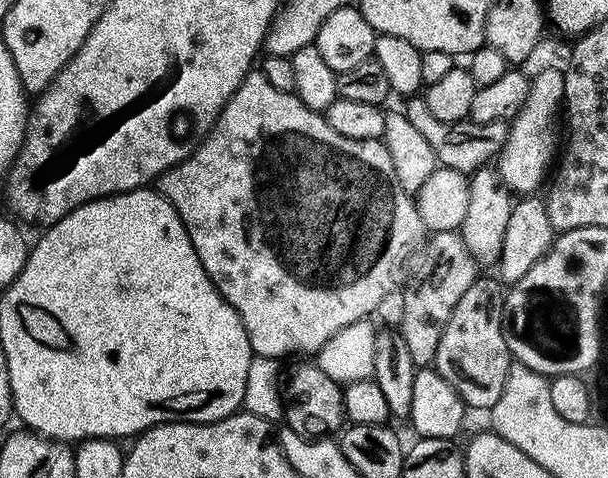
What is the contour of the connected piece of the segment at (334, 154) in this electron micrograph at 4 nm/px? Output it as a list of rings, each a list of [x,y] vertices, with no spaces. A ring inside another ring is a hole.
[[[251,68],[246,73],[240,88],[236,88],[228,104],[222,106],[220,116],[214,122],[210,133],[195,145],[193,154],[159,176],[156,189],[170,201],[172,208],[176,208],[180,220],[186,225],[192,248],[196,248],[196,256],[200,256],[200,264],[204,264],[212,284],[240,316],[248,332],[250,347],[259,358],[281,359],[281,354],[288,353],[290,346],[294,350],[317,352],[329,338],[336,336],[336,332],[348,328],[348,324],[369,319],[370,313],[394,289],[399,289],[408,267],[423,249],[424,239],[428,234],[425,224],[420,220],[415,199],[406,194],[404,188],[400,188],[400,180],[396,180],[396,168],[392,168],[392,156],[388,156],[385,142],[351,140],[348,136],[340,136],[340,132],[335,132],[332,124],[328,124],[325,113],[308,108],[295,93],[279,92],[277,88],[272,88],[272,84],[268,84],[258,68]]]

